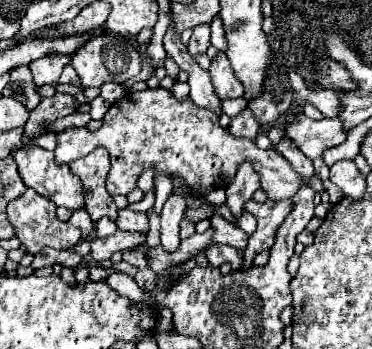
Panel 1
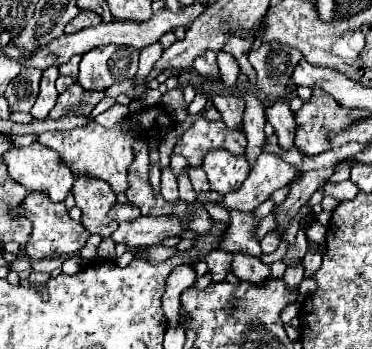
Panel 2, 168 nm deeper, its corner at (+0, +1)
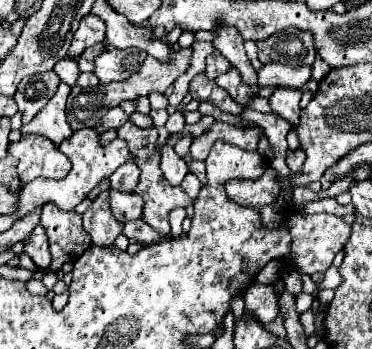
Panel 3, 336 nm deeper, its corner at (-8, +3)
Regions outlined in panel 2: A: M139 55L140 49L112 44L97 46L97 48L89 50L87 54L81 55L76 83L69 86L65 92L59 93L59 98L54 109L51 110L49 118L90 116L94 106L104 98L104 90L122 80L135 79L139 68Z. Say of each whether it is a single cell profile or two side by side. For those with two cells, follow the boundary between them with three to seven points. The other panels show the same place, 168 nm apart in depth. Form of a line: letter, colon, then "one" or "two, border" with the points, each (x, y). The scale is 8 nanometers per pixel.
A: two, border (77, 80), (86, 89), (102, 91)

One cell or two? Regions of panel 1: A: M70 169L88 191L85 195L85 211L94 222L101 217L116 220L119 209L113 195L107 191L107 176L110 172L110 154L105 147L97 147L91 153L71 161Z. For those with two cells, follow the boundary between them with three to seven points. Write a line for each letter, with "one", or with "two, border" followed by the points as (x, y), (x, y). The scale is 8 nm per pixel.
A: one

